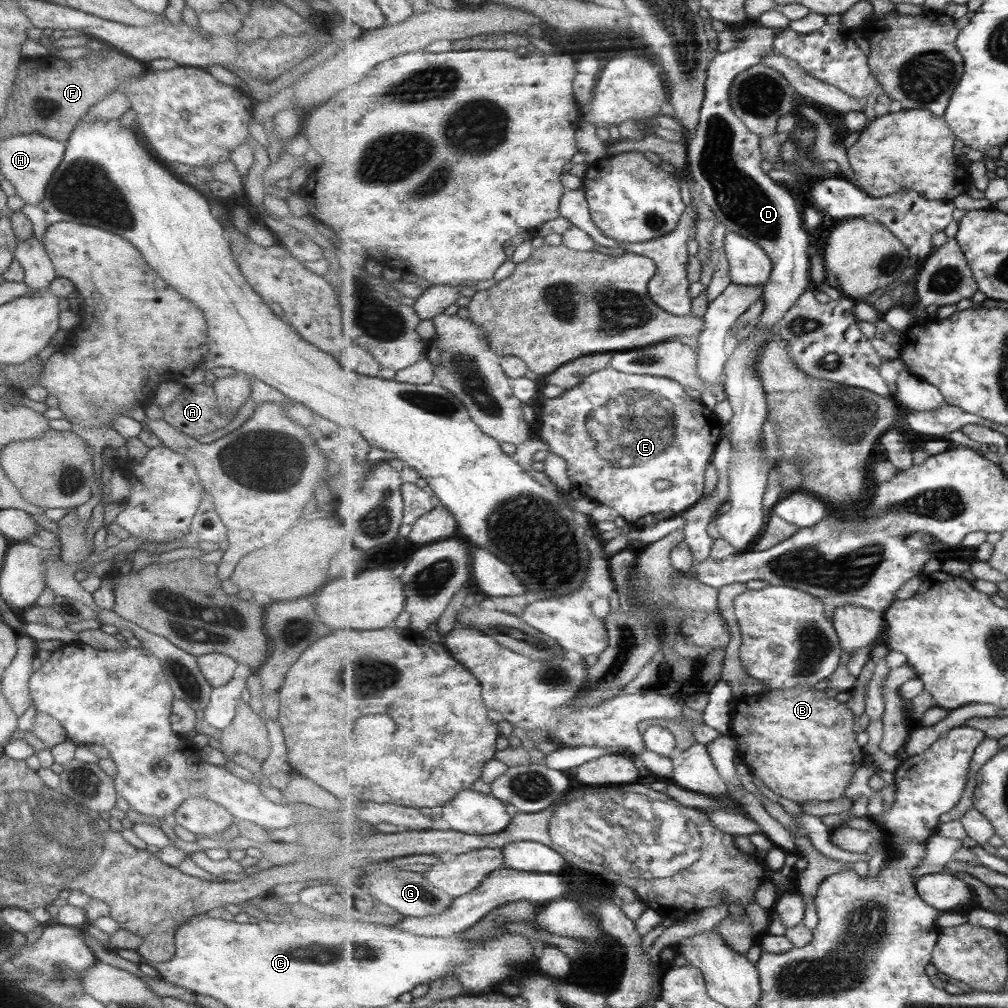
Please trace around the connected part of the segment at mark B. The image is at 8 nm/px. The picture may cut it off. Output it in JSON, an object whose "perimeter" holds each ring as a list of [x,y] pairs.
{"perimeter":[[[795,686],[787,690],[766,687],[763,694],[755,694],[739,701],[733,711],[731,735],[737,741],[739,755],[767,788],[796,803],[834,801],[843,797],[851,786],[855,772],[866,764],[867,752],[857,744],[858,716],[846,703],[829,698],[826,692],[813,686]]]}

